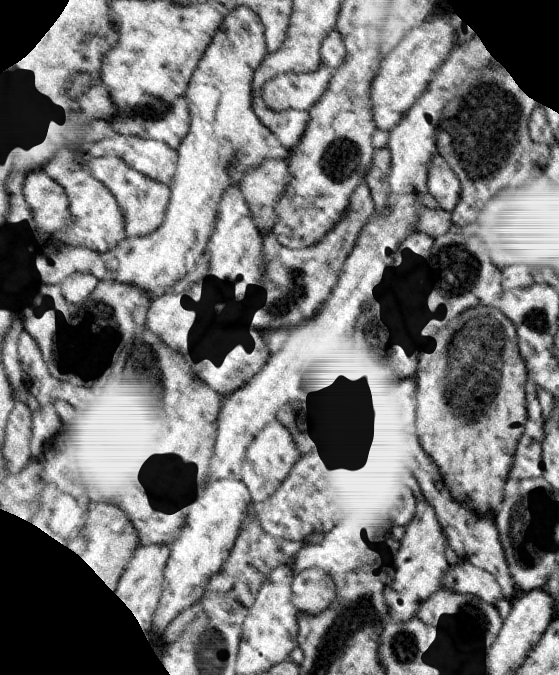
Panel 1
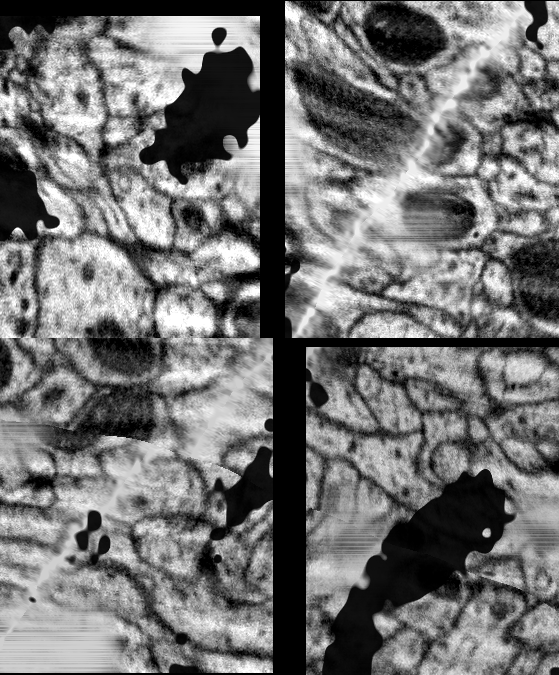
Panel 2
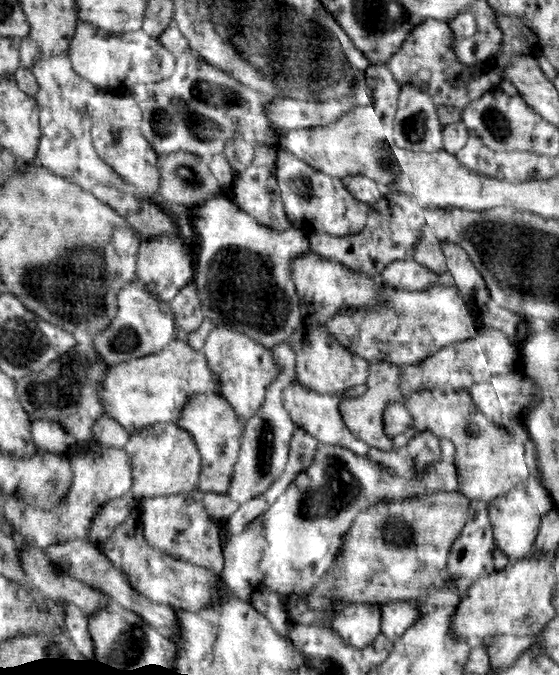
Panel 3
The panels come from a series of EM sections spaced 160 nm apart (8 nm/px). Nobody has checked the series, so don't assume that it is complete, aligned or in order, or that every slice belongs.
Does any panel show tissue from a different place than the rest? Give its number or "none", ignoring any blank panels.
none

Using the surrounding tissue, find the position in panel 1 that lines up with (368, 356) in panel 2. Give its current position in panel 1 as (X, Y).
(279, 237)

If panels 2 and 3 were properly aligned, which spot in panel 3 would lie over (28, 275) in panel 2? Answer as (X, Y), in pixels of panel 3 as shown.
(0, 230)

